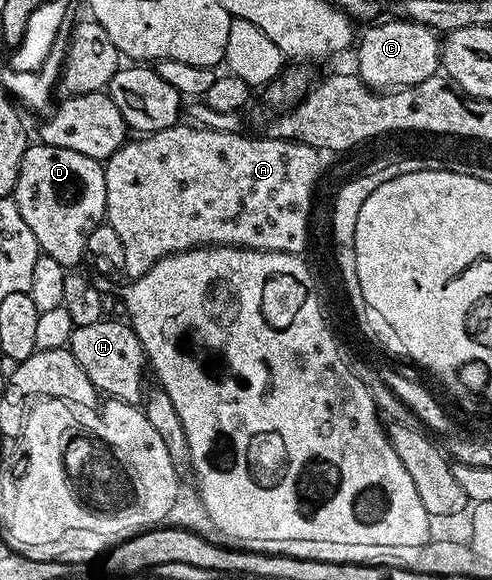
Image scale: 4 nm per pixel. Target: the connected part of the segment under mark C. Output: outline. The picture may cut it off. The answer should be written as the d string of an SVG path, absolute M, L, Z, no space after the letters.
M398 16L388 17L388 22L384 20L376 21L368 25L367 30L358 35L357 50L359 46L359 67L357 73L359 79L372 90L386 92L388 90L399 90L402 86L412 86L421 84L421 80L429 80L436 77L441 70L441 38L436 31L422 26L416 22L409 22L406 18Z

